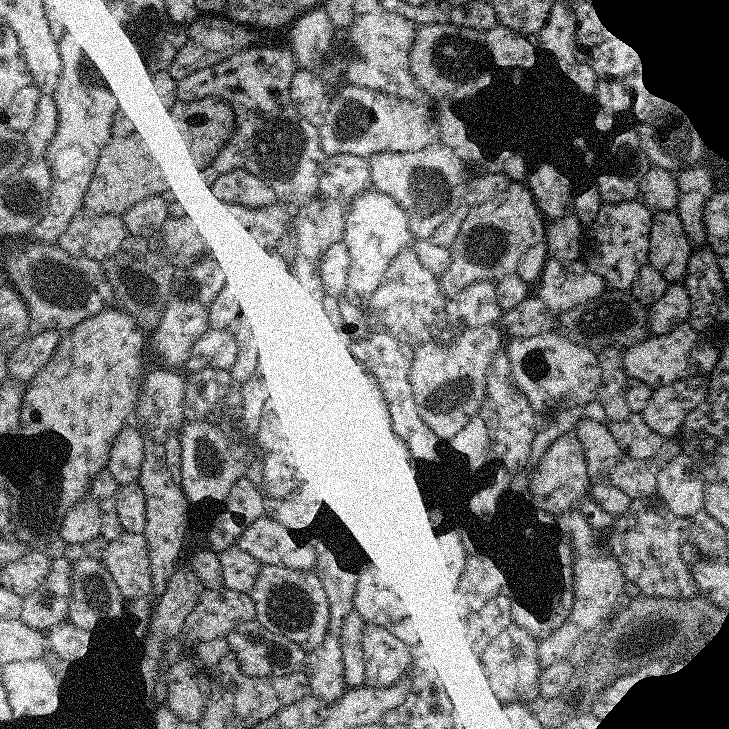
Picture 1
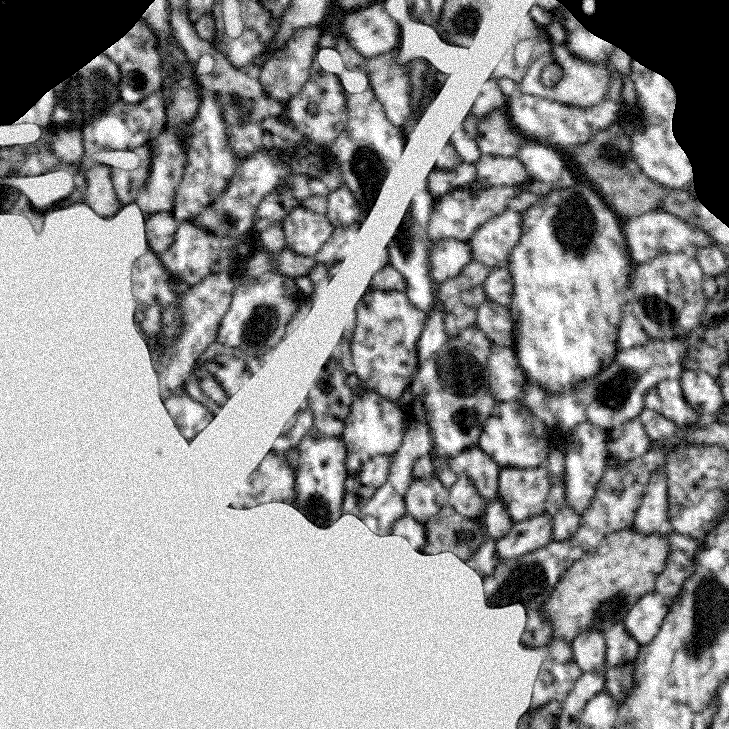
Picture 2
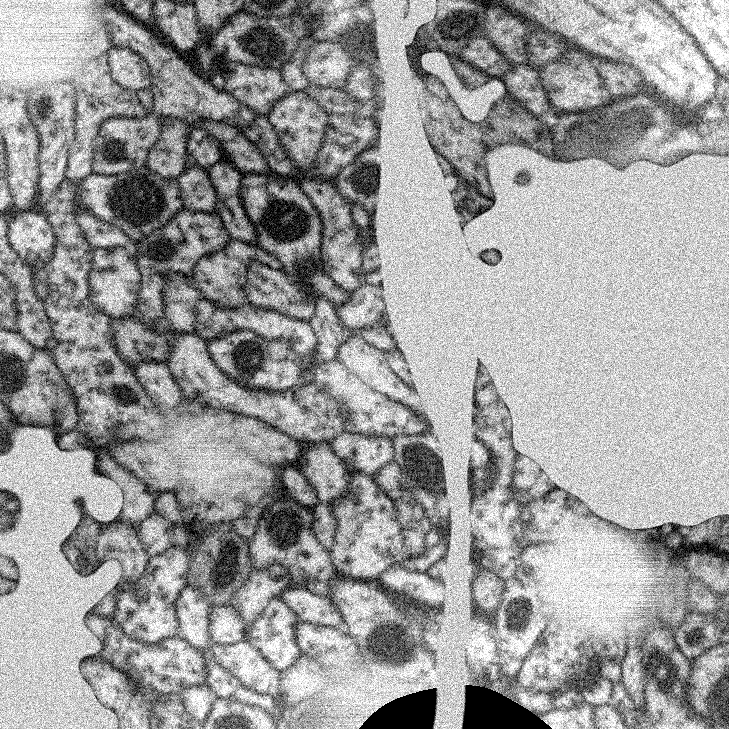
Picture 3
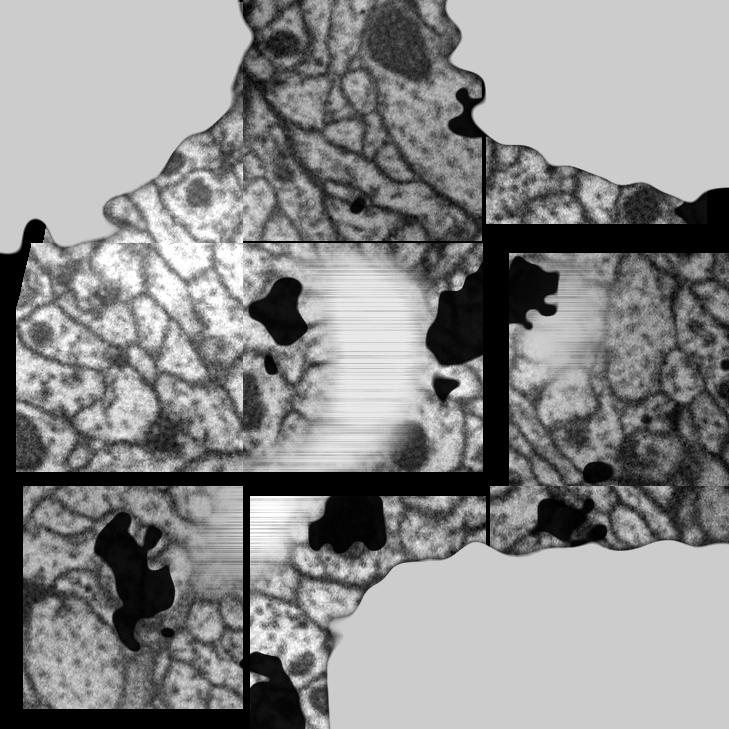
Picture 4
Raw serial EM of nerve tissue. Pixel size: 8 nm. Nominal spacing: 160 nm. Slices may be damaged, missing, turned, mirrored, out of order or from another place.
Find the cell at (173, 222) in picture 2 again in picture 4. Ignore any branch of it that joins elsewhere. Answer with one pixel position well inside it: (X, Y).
(153, 322)

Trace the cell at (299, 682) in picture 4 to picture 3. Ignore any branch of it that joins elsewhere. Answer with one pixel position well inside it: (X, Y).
(273, 635)

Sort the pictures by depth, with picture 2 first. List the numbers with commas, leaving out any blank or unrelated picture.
2, 4, 1, 3

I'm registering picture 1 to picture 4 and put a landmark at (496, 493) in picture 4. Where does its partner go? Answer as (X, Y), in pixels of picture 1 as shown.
(374, 132)

